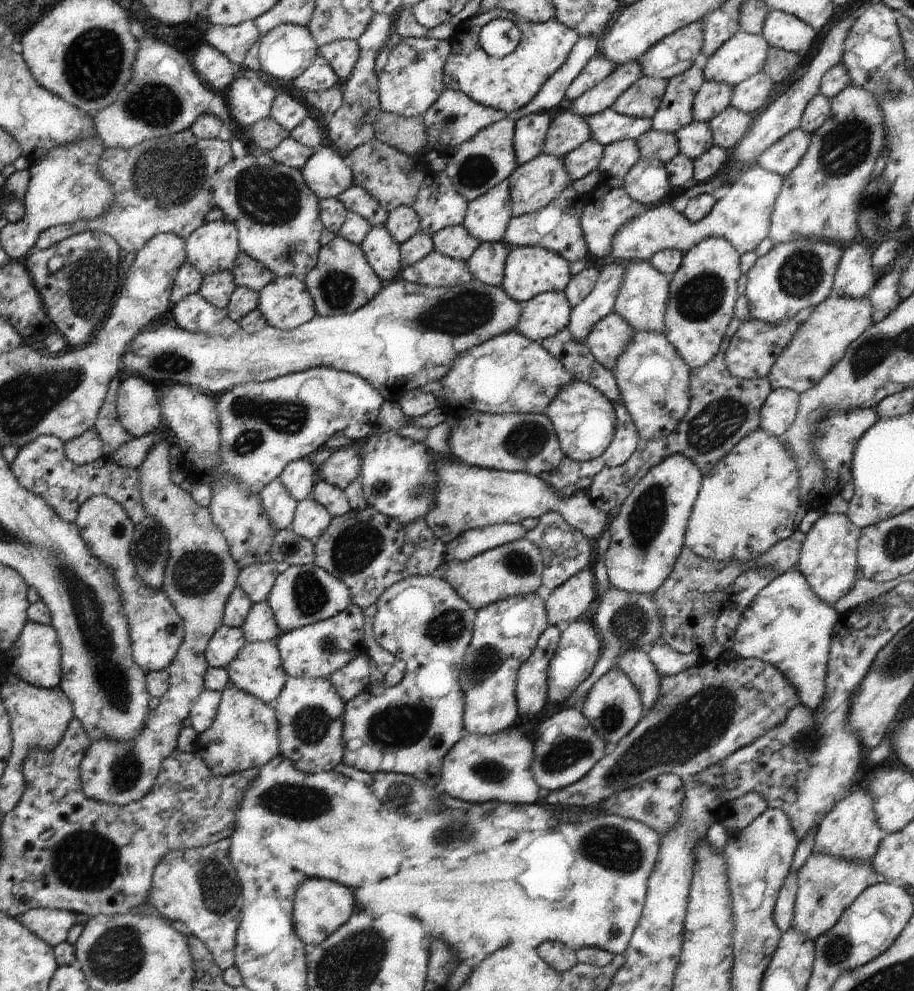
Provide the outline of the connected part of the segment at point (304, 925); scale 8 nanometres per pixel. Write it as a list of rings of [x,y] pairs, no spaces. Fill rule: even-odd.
[[[306,878],[296,890],[293,899],[292,925],[296,937],[308,948],[321,944],[356,911],[353,890],[329,879]]]

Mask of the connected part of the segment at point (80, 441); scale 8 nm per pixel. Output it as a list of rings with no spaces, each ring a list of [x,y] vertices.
[[[94,427],[80,434],[78,438],[66,442],[63,447],[67,458],[78,465],[95,462],[104,456],[102,440]]]

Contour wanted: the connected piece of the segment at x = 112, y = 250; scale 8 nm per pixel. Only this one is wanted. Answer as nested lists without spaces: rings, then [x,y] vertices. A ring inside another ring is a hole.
[[[80,232],[42,251],[32,251],[22,263],[30,273],[34,288],[40,294],[44,312],[54,324],[67,349],[89,344],[97,329],[110,318],[120,290],[124,286],[119,269],[122,251],[111,235],[100,232]],[[60,255],[66,260],[58,272],[48,270],[50,258]]]

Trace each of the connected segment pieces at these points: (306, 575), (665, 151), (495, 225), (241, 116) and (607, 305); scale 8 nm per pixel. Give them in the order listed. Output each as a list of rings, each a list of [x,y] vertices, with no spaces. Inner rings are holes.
[[[314,564],[290,565],[276,578],[266,602],[272,608],[276,624],[282,633],[330,619],[353,605],[348,586]]]
[[[651,129],[635,141],[641,158],[658,160],[668,163],[680,153],[675,134],[668,134]]]
[[[508,179],[469,202],[463,226],[481,243],[501,242],[513,218]]]
[[[238,74],[230,84],[225,101],[233,123],[250,126],[270,117],[277,94],[276,88],[272,88],[267,80],[263,82],[258,74],[253,74],[252,78]]]
[[[620,263],[606,264],[599,271],[592,293],[576,307],[572,307],[568,330],[572,340],[586,344],[589,332],[602,320],[613,313],[616,296],[624,278],[624,266]]]

